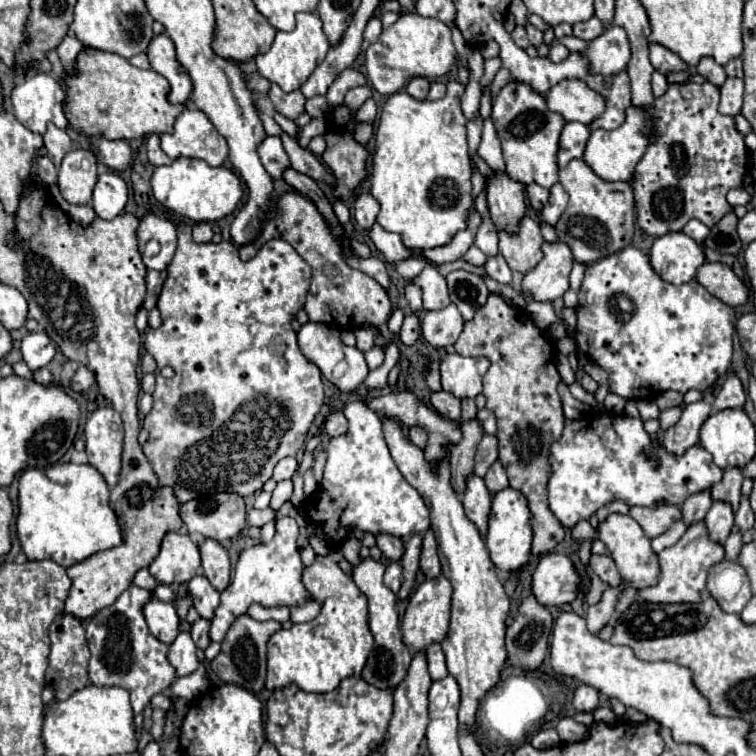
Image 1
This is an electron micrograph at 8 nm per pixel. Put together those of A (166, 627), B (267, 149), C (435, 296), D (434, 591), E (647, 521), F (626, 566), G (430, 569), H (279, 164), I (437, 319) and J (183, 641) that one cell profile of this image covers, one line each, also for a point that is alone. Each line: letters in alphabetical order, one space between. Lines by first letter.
A
B H
C
D
E
F
G
I
J

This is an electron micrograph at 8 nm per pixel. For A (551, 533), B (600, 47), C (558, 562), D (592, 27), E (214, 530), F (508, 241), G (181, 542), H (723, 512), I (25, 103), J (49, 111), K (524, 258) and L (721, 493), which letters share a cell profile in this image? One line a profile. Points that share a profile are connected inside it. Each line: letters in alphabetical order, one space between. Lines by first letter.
A
B
C
D
E
F K
G
H
I J
L

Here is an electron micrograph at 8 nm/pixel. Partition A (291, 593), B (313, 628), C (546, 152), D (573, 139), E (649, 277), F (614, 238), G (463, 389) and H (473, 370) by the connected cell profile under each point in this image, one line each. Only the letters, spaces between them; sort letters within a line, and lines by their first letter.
A
B
C
D
E
F
G H

